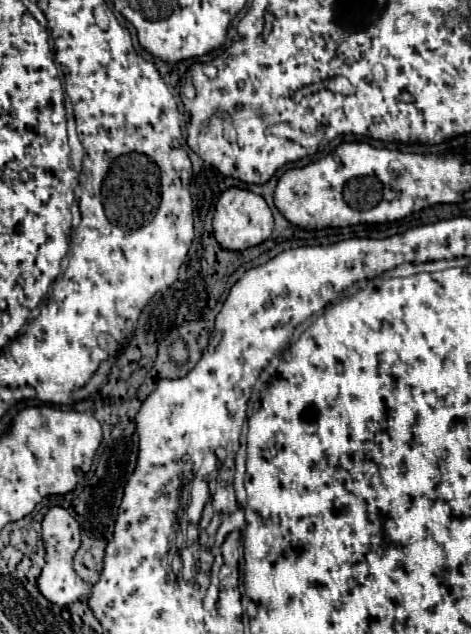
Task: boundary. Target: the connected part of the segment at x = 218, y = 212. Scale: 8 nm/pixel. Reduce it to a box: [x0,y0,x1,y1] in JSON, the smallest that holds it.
[213,188,273,250]

